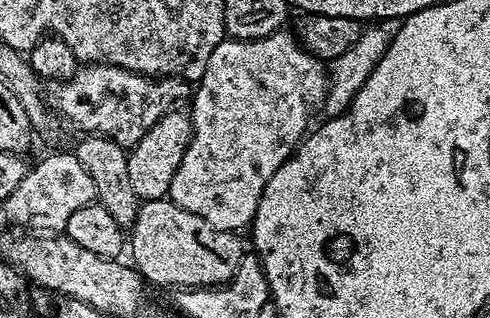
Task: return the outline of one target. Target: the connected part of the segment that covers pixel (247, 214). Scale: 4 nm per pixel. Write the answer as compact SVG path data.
M281 28L275 30L270 36L250 40L249 42L243 42L237 38L221 40L218 48L214 48L214 53L209 56L206 72L200 78L190 99L190 113L192 115L190 148L186 148L186 156L182 156L182 164L178 164L178 172L174 172L174 180L170 180L168 198L178 208L182 208L186 212L194 212L194 216L202 216L202 220L206 220L206 224L210 224L219 230L240 232L243 226L244 229L251 227L252 217L256 215L256 209L258 208L258 200L262 200L262 192L266 188L266 184L270 184L270 176L274 176L274 172L278 172L278 168L282 168L285 160L292 157L296 147L300 145L306 131L309 129L308 117L315 110L319 111L323 107L324 97L328 94L329 67L311 54L300 43L295 33L288 31L287 34L286 30Z

